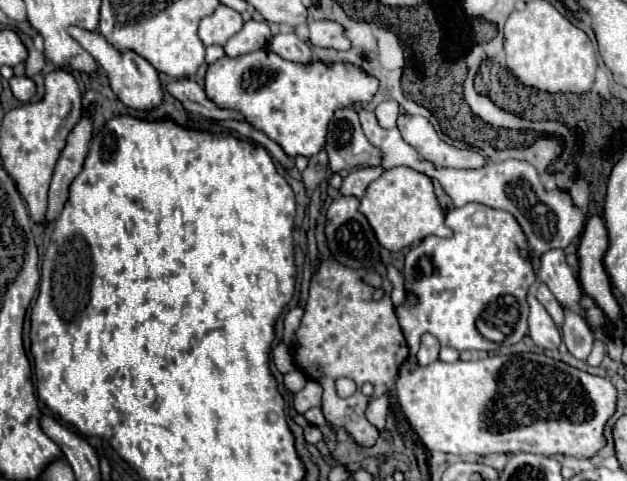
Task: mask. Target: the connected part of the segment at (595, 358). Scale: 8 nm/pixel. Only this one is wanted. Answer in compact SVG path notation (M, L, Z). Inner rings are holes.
M596 342L586 362L588 362L590 366L600 366L600 362L602 362L602 358L604 358L604 354L606 354L606 348L604 348L604 344L600 344L600 342Z

